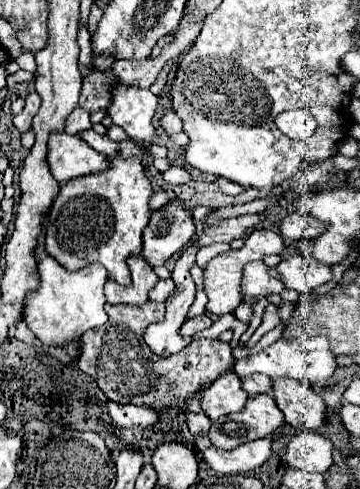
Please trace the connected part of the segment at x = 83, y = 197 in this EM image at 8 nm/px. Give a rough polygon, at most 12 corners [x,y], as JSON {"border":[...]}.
{"border":[[140,156],[62,186],[46,252],[130,284],[152,186]]}

